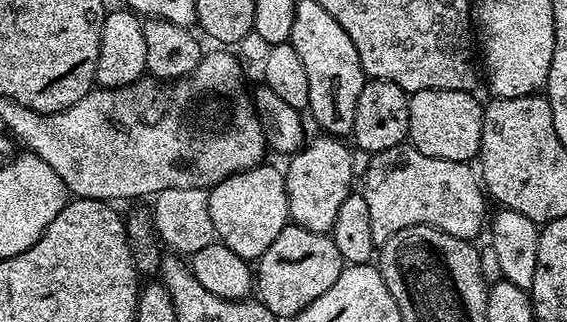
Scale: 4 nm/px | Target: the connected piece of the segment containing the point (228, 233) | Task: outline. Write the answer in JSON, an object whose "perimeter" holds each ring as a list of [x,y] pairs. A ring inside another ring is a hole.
{"perimeter":[[[264,166],[237,171],[208,191],[210,221],[214,221],[217,240],[234,249],[238,257],[249,261],[260,260],[262,253],[274,245],[274,237],[290,223],[284,172],[279,166]]]}

